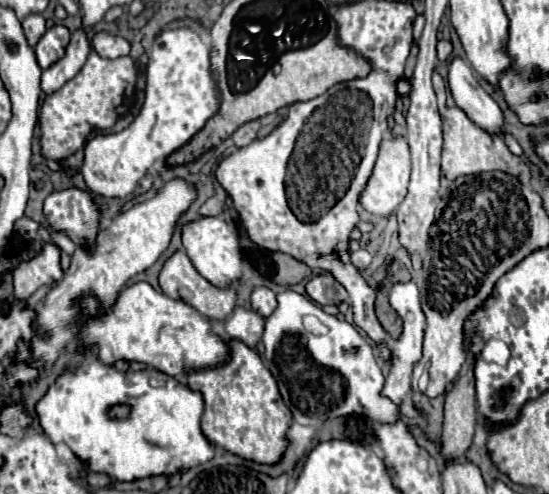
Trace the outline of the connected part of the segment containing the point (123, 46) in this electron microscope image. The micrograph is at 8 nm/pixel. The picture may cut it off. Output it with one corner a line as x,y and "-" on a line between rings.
99,32
99,34
93,36
93,48
99,56
109,58
109,60
129,56
129,52
131,52
131,44
125,38
111,36
111,34
105,34
105,32

